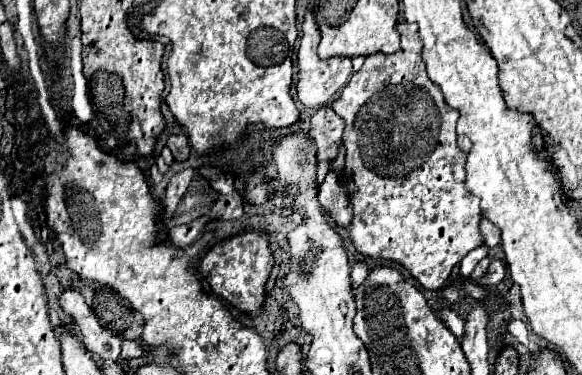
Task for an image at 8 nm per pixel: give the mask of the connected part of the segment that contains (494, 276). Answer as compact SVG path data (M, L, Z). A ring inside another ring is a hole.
M493 258L491 264L489 264L489 268L487 268L487 272L485 272L485 276L483 276L483 284L487 284L487 286L499 284L503 280L505 272L507 272L507 264L503 260Z

